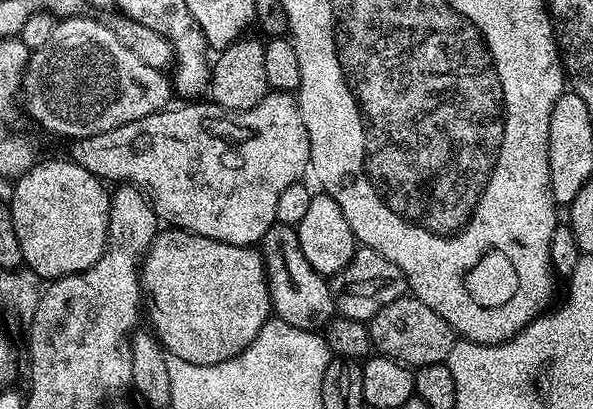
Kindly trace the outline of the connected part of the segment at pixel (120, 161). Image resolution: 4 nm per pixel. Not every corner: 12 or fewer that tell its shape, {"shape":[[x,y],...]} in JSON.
{"shape":[[299,100],[187,101],[70,144],[164,224],[249,247],[311,166]]}

